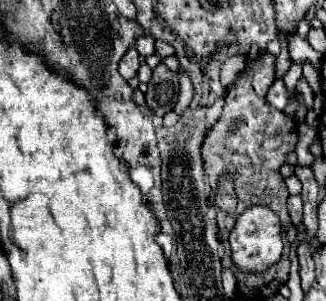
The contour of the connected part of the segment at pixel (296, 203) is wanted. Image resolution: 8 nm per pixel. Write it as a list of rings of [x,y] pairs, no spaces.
[[[300,195],[288,197],[288,213],[290,213],[290,219],[294,225],[302,221],[302,199],[300,199]]]

